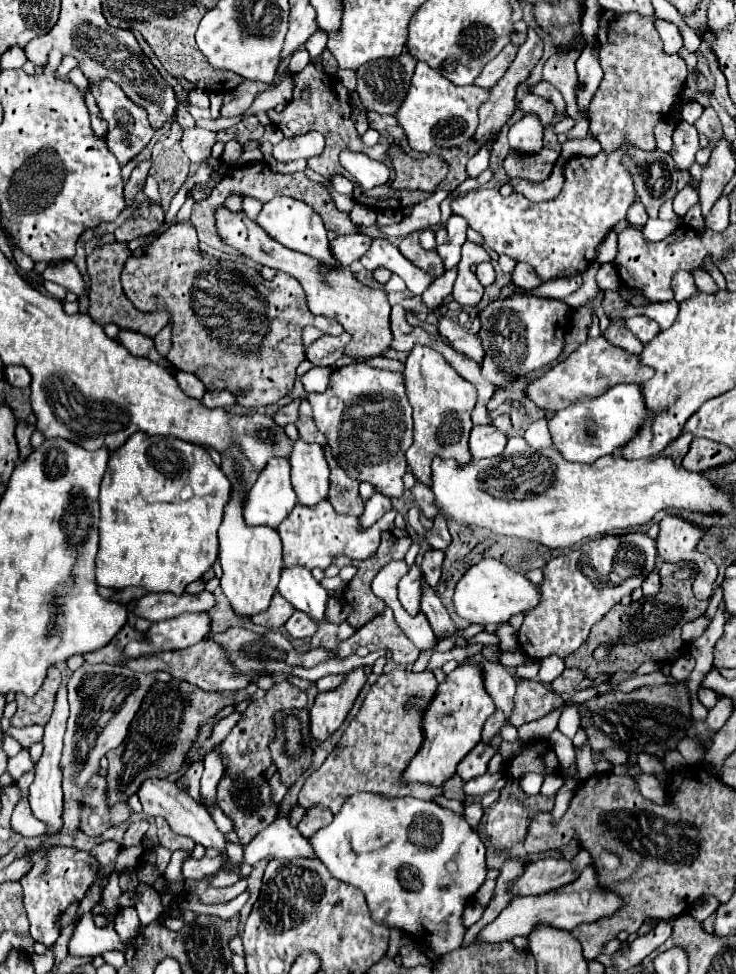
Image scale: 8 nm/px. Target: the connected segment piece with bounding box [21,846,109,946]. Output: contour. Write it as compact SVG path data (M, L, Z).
M45 846L31 854L33 868L25 878L21 878L21 886L25 910L31 922L31 936L35 938L35 942L53 946L59 938L57 918L67 910L67 906L71 906L73 902L81 902L95 882L99 882L99 886L105 888L109 882L109 874L99 874L99 862L89 852L53 846L53 850L49 850L49 866L45 866L45 862L41 862L41 850L45 850Z

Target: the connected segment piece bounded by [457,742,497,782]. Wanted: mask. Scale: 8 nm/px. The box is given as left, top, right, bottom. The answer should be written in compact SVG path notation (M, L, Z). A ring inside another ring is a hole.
M479 742L457 766L457 774L461 776L463 782L477 778L487 772L489 760L495 756L497 750L493 746L487 746L485 742Z

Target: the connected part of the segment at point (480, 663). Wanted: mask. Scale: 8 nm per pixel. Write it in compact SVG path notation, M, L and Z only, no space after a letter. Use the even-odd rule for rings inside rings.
M475 654L465 658L467 664L473 664L481 670L483 674L483 684L487 694L493 698L495 706L501 708L505 712L505 716L509 718L511 710L513 710L513 694L515 694L515 676L501 664L487 660L483 654Z

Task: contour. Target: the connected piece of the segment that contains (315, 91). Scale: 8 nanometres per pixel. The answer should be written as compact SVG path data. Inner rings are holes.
M309 64L303 72L295 74L295 92L293 92L293 100L285 106L285 114L277 114L277 112L267 112L267 116L271 118L273 124L277 124L277 128L287 136L287 138L293 138L293 136L299 136L299 134L305 134L305 132L311 132L311 130L317 130L325 136L325 150L319 154L319 158L309 158L307 160L307 168L319 172L323 178L331 180L335 174L343 174L345 176L345 170L343 166L339 164L339 152L343 150L351 150L351 152L363 152L367 154L369 158L387 158L387 150L391 144L397 142L399 148L405 150L407 156L415 156L413 150L409 150L407 142L405 142L405 132L401 130L401 126L397 126L397 120L395 118L387 118L383 116L381 122L383 122L383 136L381 142L373 148L365 146L361 142L361 138L357 138L357 130L353 128L353 122L349 120L349 97L350 92L335 78L335 76L329 76L321 70L317 70L313 64ZM307 90L309 92L309 100L303 100L301 98L301 92Z

